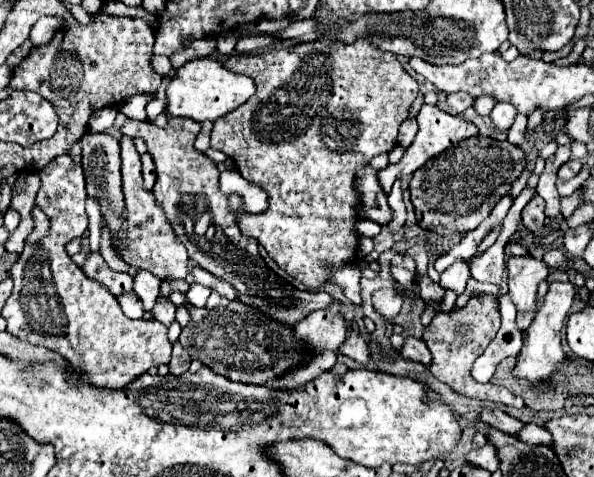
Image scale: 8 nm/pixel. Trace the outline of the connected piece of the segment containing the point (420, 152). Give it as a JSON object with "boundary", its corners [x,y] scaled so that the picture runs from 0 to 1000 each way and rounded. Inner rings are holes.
{"boundary":[[[710,218],[707,235],[704,235],[704,243],[700,243],[700,256],[704,256],[704,281],[700,281],[697,298],[684,310],[680,327],[673,331],[673,340],[653,344],[646,356],[636,356],[640,390],[646,390],[646,403],[650,403],[650,407],[657,407],[660,386],[663,386],[673,369],[694,365],[697,356],[704,356],[704,352],[707,352],[714,340],[721,340],[724,331],[737,327],[741,319],[747,319],[747,314],[758,310],[761,302],[778,298],[778,294],[785,294],[785,289],[791,289],[791,285],[798,285],[798,281],[805,277],[805,268],[801,268],[795,256],[788,256],[788,252],[781,252],[781,247],[771,247],[771,243],[761,243],[761,239],[747,235],[747,231],[741,231],[737,222],[721,222],[721,218]]]}

